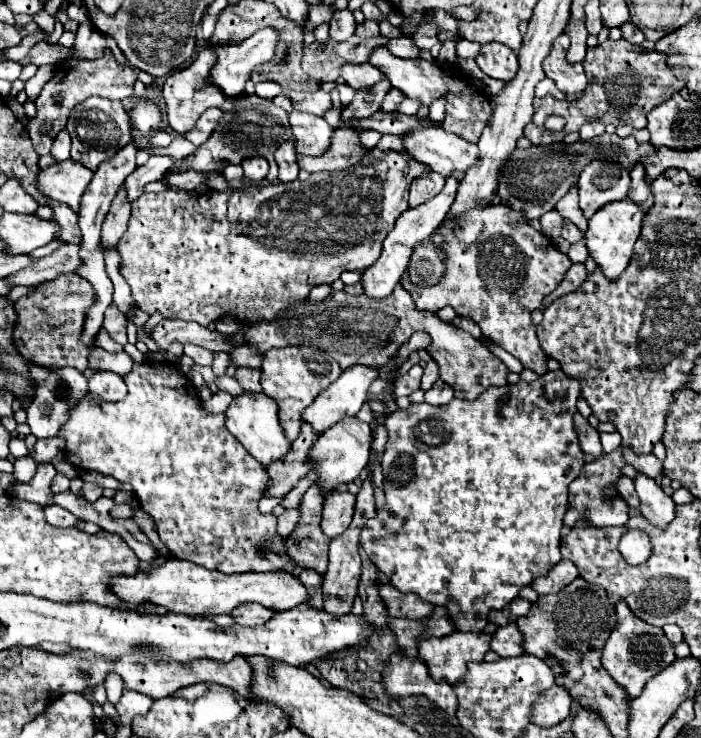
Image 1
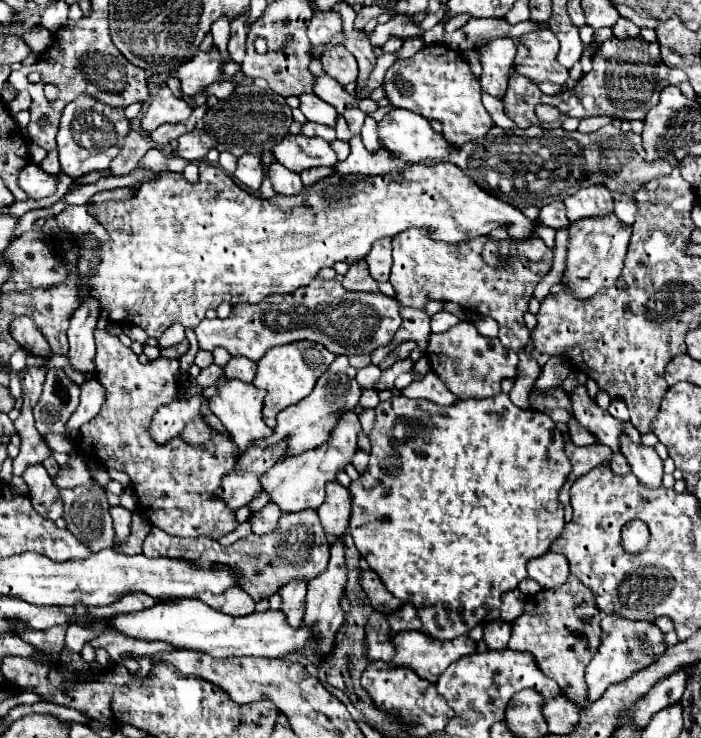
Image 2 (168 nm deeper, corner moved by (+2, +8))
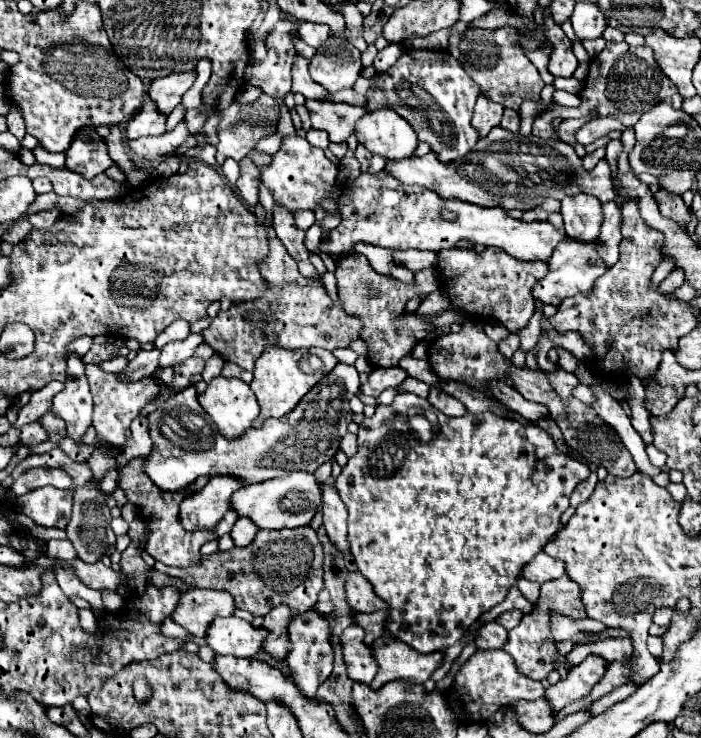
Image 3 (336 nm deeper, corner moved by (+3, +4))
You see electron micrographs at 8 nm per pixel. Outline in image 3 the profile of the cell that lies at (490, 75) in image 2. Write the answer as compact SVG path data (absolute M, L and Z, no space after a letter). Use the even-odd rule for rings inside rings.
M479 94L473 114L473 126L479 130L479 136L487 136L493 126L499 126L503 116L503 106L493 102L487 94Z

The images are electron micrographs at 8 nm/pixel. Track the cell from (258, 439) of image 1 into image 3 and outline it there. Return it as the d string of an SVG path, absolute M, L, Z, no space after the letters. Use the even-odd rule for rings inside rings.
M223 376L213 378L207 384L207 390L199 394L199 404L213 418L213 422L217 424L219 432L225 434L225 438L241 438L249 428L253 428L253 422L259 416L259 404L253 390L243 380L237 378L223 378Z

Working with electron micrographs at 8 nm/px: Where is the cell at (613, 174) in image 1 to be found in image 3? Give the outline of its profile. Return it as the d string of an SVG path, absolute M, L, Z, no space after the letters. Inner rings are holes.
M589 194L567 196L561 200L565 232L579 240L595 240L603 224L601 202Z

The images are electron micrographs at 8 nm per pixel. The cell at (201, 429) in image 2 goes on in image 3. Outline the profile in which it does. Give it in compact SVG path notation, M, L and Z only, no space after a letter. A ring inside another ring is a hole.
M337 364L289 416L281 420L269 418L263 428L249 428L241 440L229 440L217 432L211 416L199 406L195 386L187 386L171 400L149 414L151 438L155 450L147 456L145 472L163 490L181 490L199 476L231 474L245 484L271 480L285 470L309 470L315 472L323 462L337 454L341 438L347 434L347 426L353 420L349 400L359 390L359 374L355 366Z

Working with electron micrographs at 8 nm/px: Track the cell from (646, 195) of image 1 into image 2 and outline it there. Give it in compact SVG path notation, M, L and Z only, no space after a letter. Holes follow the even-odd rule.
M614 194L614 214L618 216L618 220L622 222L624 228L634 224L636 218L636 202L632 196L624 196L624 194Z

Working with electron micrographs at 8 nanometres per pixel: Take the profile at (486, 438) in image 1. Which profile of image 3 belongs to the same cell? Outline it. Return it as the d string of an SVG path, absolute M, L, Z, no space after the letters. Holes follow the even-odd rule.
M397 394L395 400L389 406L377 406L375 414L371 418L365 418L359 424L357 432L357 444L359 450L353 458L349 458L347 466L341 470L341 474L335 480L335 486L343 498L343 502L349 508L349 544L351 554L355 556L359 572L369 578L375 592L389 604L389 618L387 628L391 634L409 644L417 652L435 652L445 650L457 640L461 640L463 632L469 630L469 626L489 608L503 602L509 588L515 586L521 568L535 558L537 552L543 550L543 546L555 536L555 532L561 528L559 516L569 508L569 496L579 480L585 480L589 476L589 468L563 452L557 450L555 440L543 432L539 426L527 426L525 436L525 424L519 424L515 420L507 420L505 416L497 416L493 412L483 414L471 414L467 412L461 418L449 418L437 408L433 408L425 398L419 398L417 394ZM413 416L423 416L431 424L431 438L421 440L421 436L411 426Z

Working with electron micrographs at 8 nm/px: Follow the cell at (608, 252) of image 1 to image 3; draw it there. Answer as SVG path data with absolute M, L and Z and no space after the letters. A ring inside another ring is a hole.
M565 236L557 244L557 248L549 260L547 276L533 286L533 296L537 300L541 300L543 304L557 304L559 306L561 300L565 300L567 296L575 296L579 292L589 294L593 290L595 280L607 272L607 266L603 262L603 258L599 256L601 248L605 248L605 246L599 244L597 240L583 242L583 240L575 240L571 236Z

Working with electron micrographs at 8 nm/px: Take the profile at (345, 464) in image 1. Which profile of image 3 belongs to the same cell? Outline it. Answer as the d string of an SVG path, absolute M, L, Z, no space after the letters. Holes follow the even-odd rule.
M289 470L281 478L257 482L243 486L237 490L231 498L233 510L237 510L239 516L251 518L259 528L269 530L281 530L281 528L297 528L305 526L313 520L315 512L321 506L321 486L315 480L315 474L305 470Z

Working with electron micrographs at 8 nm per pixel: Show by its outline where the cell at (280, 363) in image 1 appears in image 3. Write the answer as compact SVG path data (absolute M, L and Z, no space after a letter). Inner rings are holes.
M267 348L259 360L255 362L255 378L251 382L251 390L255 392L261 414L257 418L255 428L261 428L267 418L281 418L287 412L291 412L299 400L323 378L327 376L333 366L337 364L337 358L321 348L305 348L305 350L285 350L285 348Z

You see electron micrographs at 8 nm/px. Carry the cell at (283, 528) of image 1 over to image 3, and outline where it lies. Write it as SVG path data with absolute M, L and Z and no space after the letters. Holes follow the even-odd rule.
M245 516L239 518L231 530L231 536L233 536L233 542L235 546L247 546L253 542L255 534L259 532L259 526L253 524L253 520L247 520Z

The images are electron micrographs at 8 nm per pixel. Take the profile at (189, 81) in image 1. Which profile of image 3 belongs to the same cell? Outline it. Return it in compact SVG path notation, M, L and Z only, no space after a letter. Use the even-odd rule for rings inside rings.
M145 100L141 110L137 112L137 116L133 116L133 120L127 122L125 136L129 140L141 138L141 136L157 136L157 134L165 132L165 122L167 122L167 116L157 110L157 104L153 100L149 100L149 102Z

